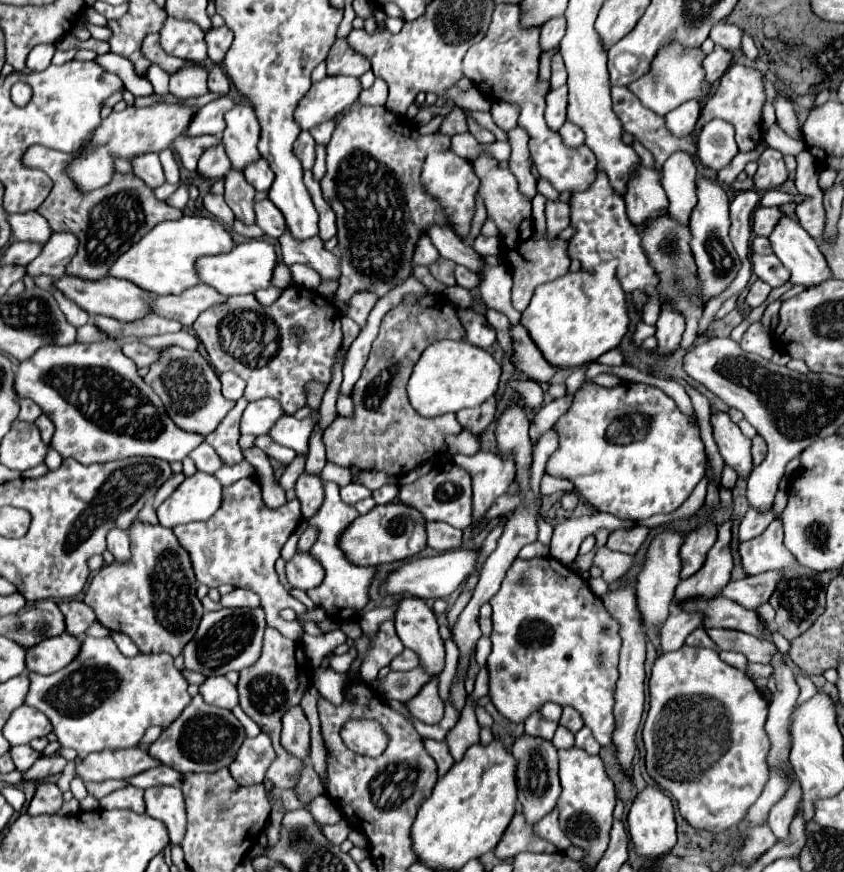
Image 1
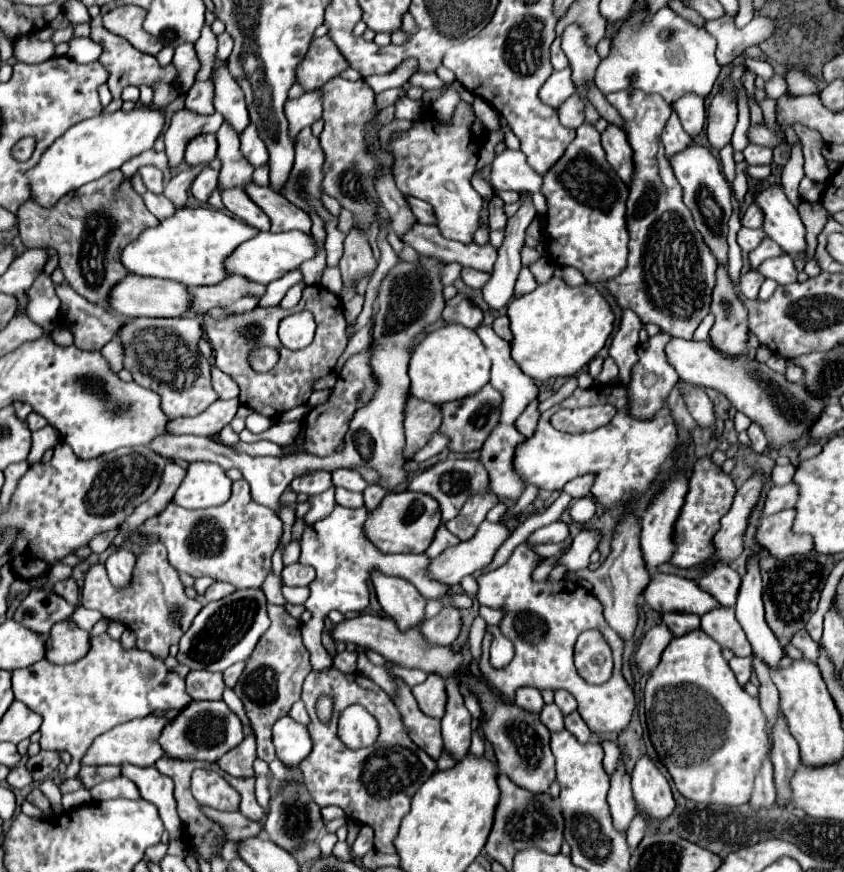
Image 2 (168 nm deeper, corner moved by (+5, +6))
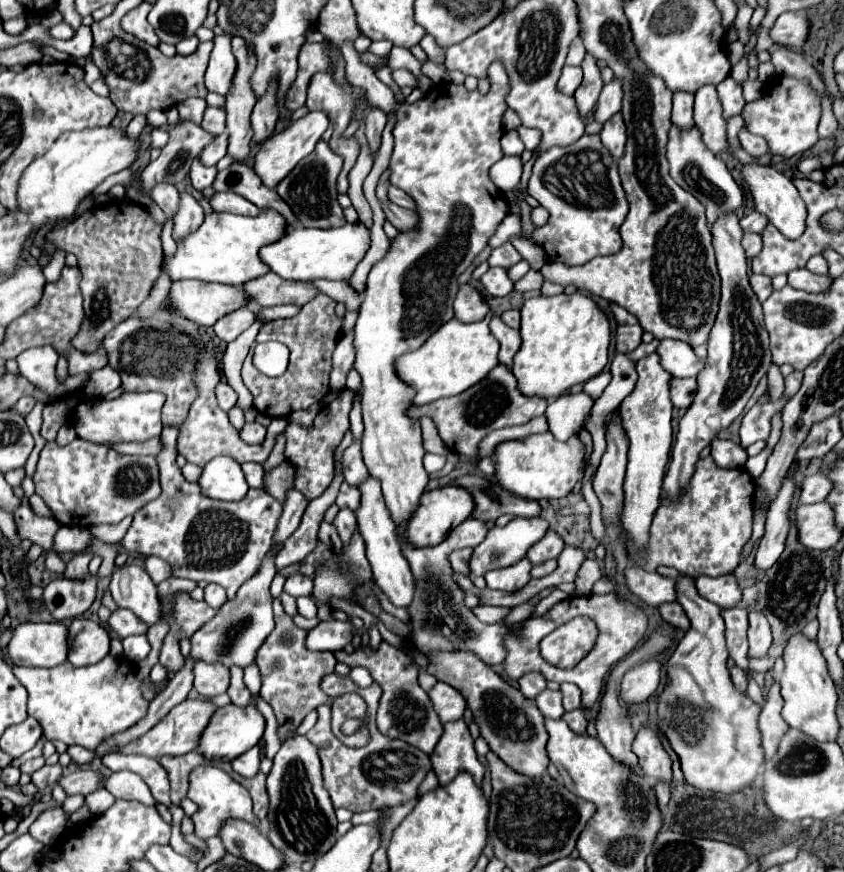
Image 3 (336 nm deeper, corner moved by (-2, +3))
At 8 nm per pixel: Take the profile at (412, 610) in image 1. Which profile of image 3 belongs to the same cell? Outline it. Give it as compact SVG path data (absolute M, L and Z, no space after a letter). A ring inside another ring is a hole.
M369 475L359 485L359 491L361 491L361 503L355 511L355 515L357 515L359 533L367 545L367 559L369 559L369 565L373 571L373 581L383 589L383 593L391 599L393 605L407 609L409 603L413 601L413 575L409 571L409 563L401 555L399 539L395 535L395 523L391 521L391 515L385 507L385 501L383 501L381 483L379 483L379 479Z

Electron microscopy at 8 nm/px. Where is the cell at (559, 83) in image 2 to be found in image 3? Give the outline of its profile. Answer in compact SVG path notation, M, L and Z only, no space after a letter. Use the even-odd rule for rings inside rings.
M565 65L563 73L561 73L561 79L559 79L559 91L565 93L565 95L573 95L575 89L581 85L581 79L583 79L581 67Z

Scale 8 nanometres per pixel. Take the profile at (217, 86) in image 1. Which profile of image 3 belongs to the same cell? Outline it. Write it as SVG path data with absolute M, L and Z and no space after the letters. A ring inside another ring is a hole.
M207 107L205 111L205 119L201 123L201 127L205 131L209 131L213 137L221 135L225 131L225 111L217 109L217 107Z

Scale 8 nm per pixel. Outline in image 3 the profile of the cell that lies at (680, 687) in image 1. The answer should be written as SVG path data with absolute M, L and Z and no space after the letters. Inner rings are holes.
M687 575L677 579L677 603L687 613L691 625L683 635L683 639L677 643L677 649L667 663L671 685L665 687L665 691L659 695L657 725L661 733L667 735L673 751L679 755L687 783L691 783L693 787L701 787L703 791L735 793L747 787L757 777L757 773L761 773L763 747L761 747L761 733L757 727L761 707L753 703L745 693L737 693L733 681L729 679L725 623L721 619L721 607L713 605L711 601L705 601L695 589L695 579Z

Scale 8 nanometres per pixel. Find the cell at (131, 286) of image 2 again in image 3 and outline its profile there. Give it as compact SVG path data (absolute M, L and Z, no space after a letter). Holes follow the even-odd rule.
M175 281L169 289L169 301L181 315L199 325L211 327L221 315L249 305L249 295L239 285L205 283L205 281Z

